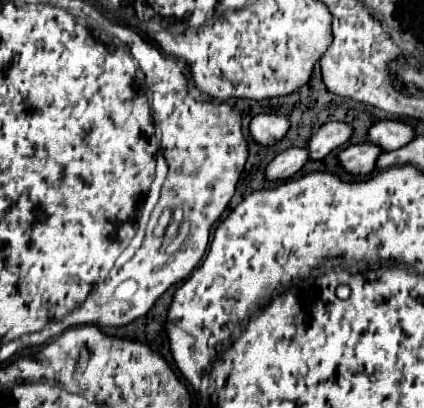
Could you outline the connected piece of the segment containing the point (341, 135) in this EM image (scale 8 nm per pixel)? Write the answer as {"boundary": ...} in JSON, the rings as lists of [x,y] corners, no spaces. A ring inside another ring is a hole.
{"boundary":[[[327,122],[323,124],[309,140],[309,156],[311,160],[323,160],[335,148],[349,142],[353,136],[353,128],[345,122]]]}

